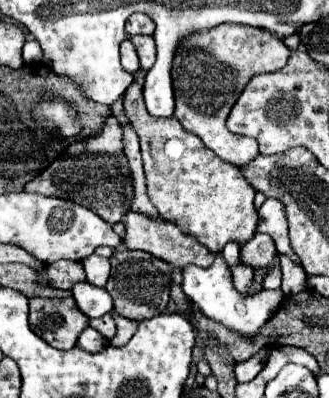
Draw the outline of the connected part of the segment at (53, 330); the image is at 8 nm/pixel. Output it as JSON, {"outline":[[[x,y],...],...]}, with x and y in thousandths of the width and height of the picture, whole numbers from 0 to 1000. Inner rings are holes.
{"outline":[[[94,749],[88,809],[106,839],[179,879],[222,874],[252,824],[271,819],[271,799],[234,774],[222,749]]]}

